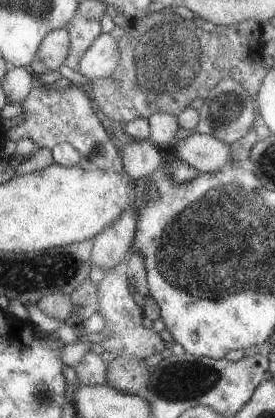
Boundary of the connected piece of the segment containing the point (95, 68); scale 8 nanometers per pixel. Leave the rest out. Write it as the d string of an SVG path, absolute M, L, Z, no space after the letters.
M100 34L82 53L78 62L80 75L90 81L108 77L114 71L119 58L116 42L110 34Z

